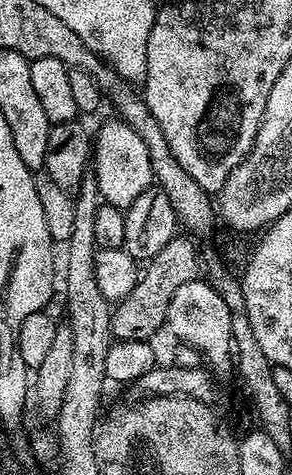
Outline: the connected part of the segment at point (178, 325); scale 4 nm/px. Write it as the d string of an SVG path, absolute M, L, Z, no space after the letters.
M189 281L185 285L181 285L181 289L177 289L177 293L173 293L173 301L169 301L166 326L171 327L171 331L176 335L176 340L179 343L193 345L193 349L199 351L202 362L212 372L220 373L219 371L228 370L230 372L232 370L233 340L231 338L229 305L225 305L225 301L215 292L215 288L210 283L206 281Z

